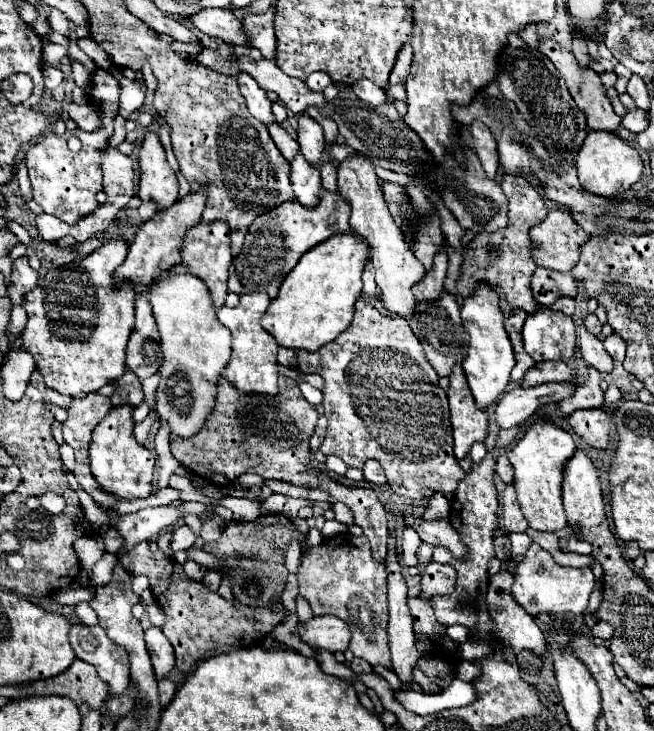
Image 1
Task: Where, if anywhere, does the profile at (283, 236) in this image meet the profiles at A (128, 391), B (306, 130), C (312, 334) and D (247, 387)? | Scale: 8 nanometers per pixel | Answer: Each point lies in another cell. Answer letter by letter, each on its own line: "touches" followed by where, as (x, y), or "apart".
A: apart
B: apart
C: touches (305, 254)
D: touches (261, 291)

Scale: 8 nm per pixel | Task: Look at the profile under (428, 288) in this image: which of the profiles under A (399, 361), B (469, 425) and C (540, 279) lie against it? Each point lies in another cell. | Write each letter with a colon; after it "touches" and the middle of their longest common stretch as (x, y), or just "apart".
A: apart
B: apart
C: apart

